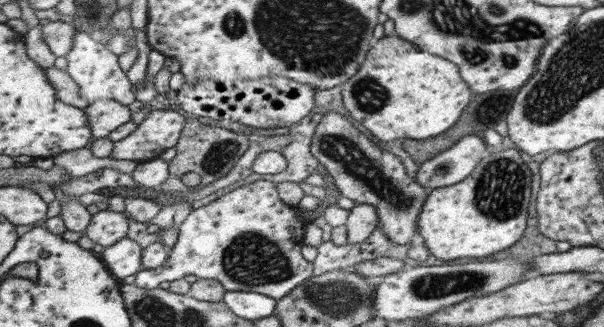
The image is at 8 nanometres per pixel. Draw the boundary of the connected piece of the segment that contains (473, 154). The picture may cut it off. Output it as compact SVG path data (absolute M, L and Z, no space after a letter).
M466 135L460 143L426 160L420 167L416 180L430 191L456 185L464 181L472 169L476 169L483 158L484 149L490 148L484 147L480 137Z

